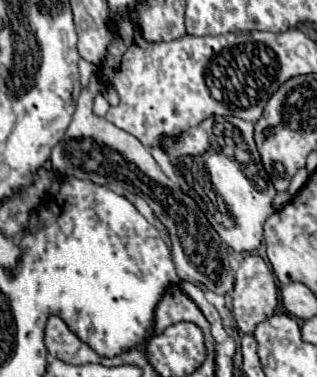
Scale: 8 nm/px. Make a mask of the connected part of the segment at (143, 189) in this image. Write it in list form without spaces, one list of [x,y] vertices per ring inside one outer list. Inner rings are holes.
[[[94,73],[77,100],[77,110],[63,140],[51,152],[53,170],[59,176],[85,178],[99,186],[119,182],[131,194],[141,196],[171,234],[171,258],[175,262],[179,278],[185,282],[203,284],[215,294],[227,294],[233,286],[233,274],[227,264],[227,248],[223,246],[219,234],[207,222],[197,204],[161,172],[149,150],[135,136],[113,126],[113,122],[109,122],[107,118],[93,114],[93,99],[105,89],[105,83]],[[179,228],[183,228],[183,232],[179,232]]]

